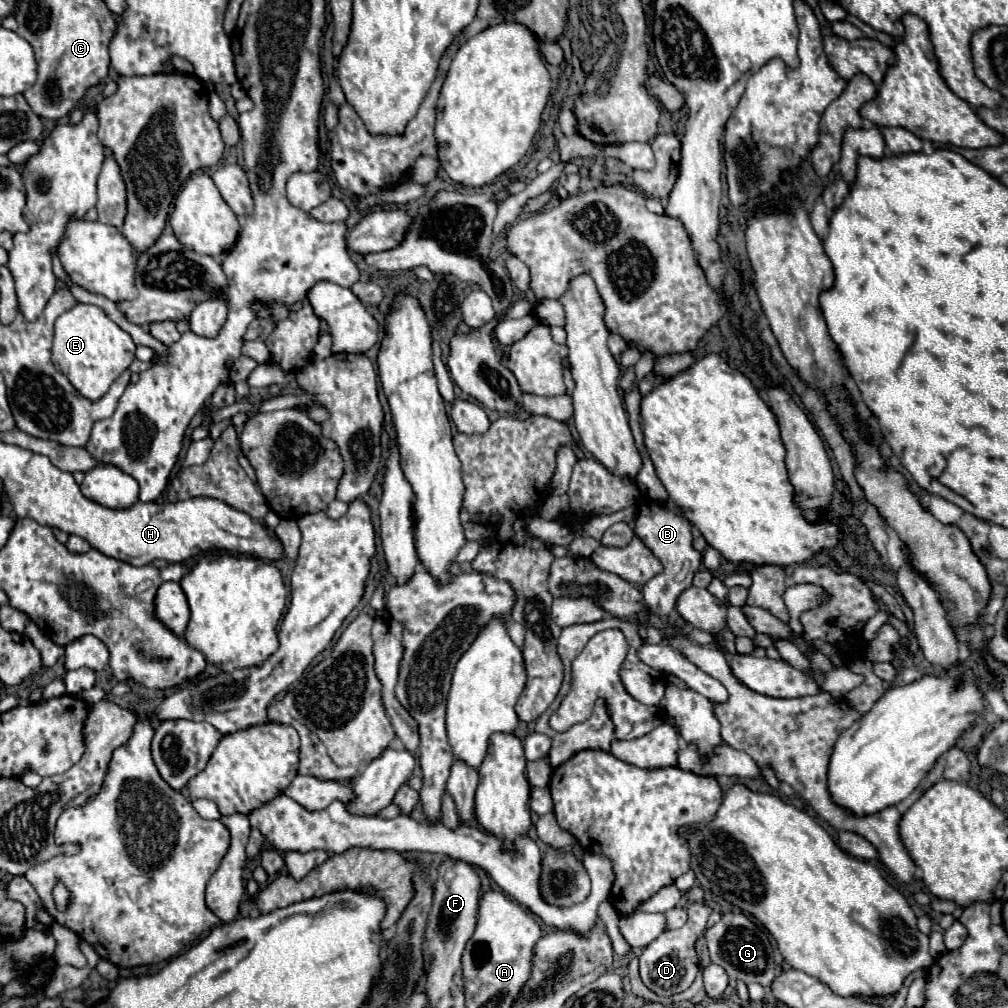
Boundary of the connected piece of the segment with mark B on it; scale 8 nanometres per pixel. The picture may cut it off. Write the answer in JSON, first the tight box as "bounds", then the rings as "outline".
{"bounds":[635,498,701,616],"outline":[[[641,498],[639,500],[639,514],[635,520],[635,534],[653,550],[653,554],[661,560],[663,572],[651,578],[645,586],[642,587],[643,602],[655,616],[665,616],[671,613],[675,608],[677,596],[691,586],[693,574],[701,564],[701,552],[697,552],[691,544],[691,524],[675,514],[669,506],[669,502],[661,504],[651,498]]]}

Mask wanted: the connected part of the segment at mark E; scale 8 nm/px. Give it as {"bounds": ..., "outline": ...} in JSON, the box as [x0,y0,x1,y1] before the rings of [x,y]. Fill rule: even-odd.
{"bounds":[51,304,135,400],"outline":[[[77,304],[69,312],[61,314],[55,322],[51,358],[81,396],[99,400],[121,376],[121,372],[129,368],[131,360],[135,358],[135,342],[101,308]]]}

